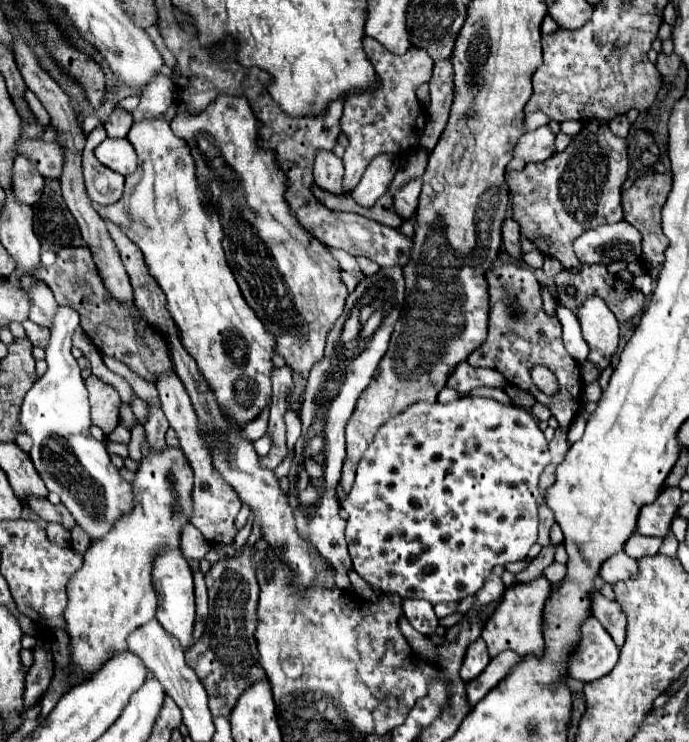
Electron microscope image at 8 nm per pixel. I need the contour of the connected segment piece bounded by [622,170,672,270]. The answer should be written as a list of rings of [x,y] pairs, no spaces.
[[[648,170],[626,192],[622,192],[624,220],[642,232],[642,260],[652,270],[656,270],[664,262],[664,250],[668,248],[668,238],[662,234],[660,210],[662,210],[668,194],[670,194],[670,188],[672,188],[672,176],[670,174],[658,174],[654,170]]]

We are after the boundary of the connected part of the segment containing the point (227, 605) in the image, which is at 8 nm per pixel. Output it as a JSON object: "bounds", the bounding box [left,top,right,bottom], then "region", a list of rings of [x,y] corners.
{"bounds":[186,548,266,718],"region":[[[252,548],[246,550],[240,558],[228,558],[216,562],[210,572],[204,576],[210,596],[210,616],[206,622],[206,632],[202,638],[186,652],[186,664],[198,674],[210,696],[210,712],[212,716],[230,718],[232,708],[238,698],[246,692],[246,688],[264,680],[266,672],[262,672],[258,664],[258,648],[254,640],[256,630],[256,608],[260,586],[256,580],[256,568],[266,560],[266,552],[256,552],[252,556]]]}

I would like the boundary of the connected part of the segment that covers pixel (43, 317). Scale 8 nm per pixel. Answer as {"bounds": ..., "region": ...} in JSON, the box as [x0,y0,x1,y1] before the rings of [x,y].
{"bounds":[26,282,56,328],"region":[[[38,282],[38,286],[34,288],[28,288],[26,290],[28,296],[30,296],[30,320],[40,324],[40,326],[46,326],[46,328],[52,328],[52,320],[54,320],[54,314],[56,314],[56,300],[50,292],[50,288],[46,288],[44,282]]]}

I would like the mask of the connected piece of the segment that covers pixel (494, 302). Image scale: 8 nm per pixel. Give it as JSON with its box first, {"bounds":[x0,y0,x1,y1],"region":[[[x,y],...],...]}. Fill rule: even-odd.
{"bounds":[468,264,582,428],"region":[[[502,264],[486,274],[488,290],[490,290],[490,324],[486,342],[468,356],[468,364],[484,366],[498,370],[508,384],[514,384],[526,392],[530,392],[540,404],[548,406],[552,416],[560,422],[560,428],[568,428],[574,416],[582,406],[582,376],[576,360],[566,352],[562,342],[562,326],[558,318],[548,316],[542,310],[540,284],[532,270],[526,270],[516,264]],[[540,364],[552,370],[558,378],[558,392],[548,396],[542,394],[532,378],[530,370]]]}

